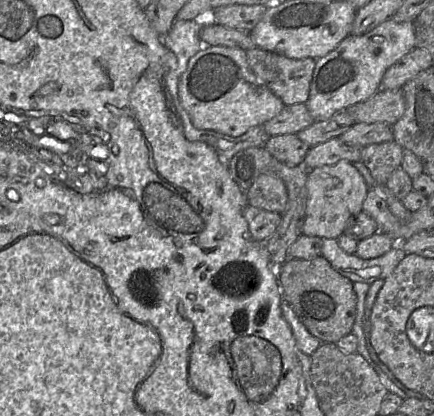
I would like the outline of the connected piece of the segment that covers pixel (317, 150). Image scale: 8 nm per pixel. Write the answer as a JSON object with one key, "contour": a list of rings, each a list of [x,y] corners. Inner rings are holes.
{"contour":[[[334,137],[310,147],[303,166],[307,170],[311,170],[323,165],[333,165],[341,160],[355,163],[361,161],[361,150],[359,147],[344,143],[339,137]]]}

